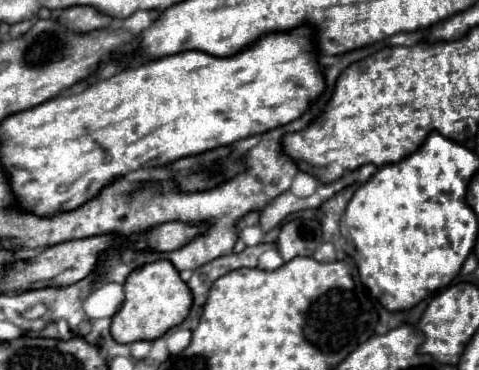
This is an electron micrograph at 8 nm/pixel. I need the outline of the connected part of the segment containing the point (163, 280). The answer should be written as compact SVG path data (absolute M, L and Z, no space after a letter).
M156 260L148 262L126 278L124 282L124 294L126 300L122 308L112 316L110 334L116 342L128 344L136 340L156 340L164 336L170 328L182 324L190 312L192 306L192 292L182 282L178 270L168 260Z

